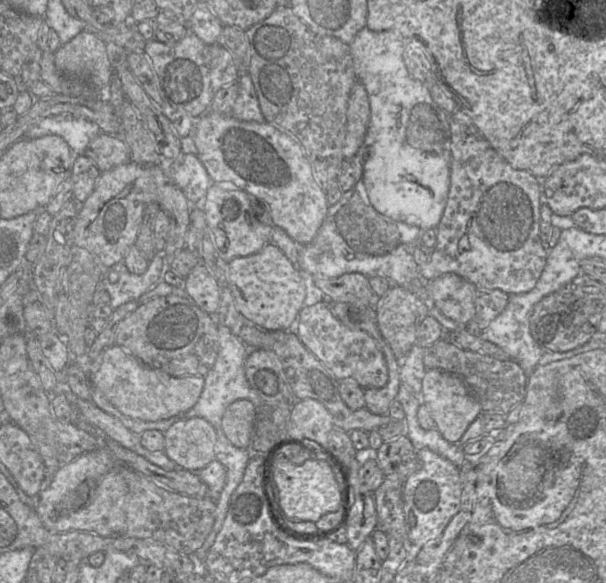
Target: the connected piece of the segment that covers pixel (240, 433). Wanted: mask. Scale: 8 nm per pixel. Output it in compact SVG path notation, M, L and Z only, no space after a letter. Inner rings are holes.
M236 400L226 408L221 427L233 446L249 448L255 413L256 407L248 400Z

